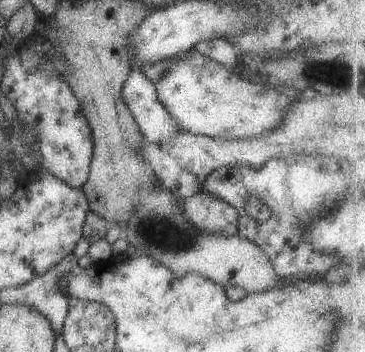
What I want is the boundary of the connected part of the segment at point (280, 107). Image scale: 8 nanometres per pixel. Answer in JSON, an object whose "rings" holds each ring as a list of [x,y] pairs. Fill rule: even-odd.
{"rings":[[[193,48],[178,55],[155,86],[158,100],[184,130],[226,140],[246,140],[276,130],[286,116],[286,108],[298,100],[290,100],[272,85],[249,81]]]}

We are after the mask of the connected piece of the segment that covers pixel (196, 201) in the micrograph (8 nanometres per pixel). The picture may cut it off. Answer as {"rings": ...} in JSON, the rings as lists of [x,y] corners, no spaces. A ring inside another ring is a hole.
{"rings":[[[203,190],[185,198],[183,213],[186,220],[200,232],[228,238],[239,234],[237,210]]]}

